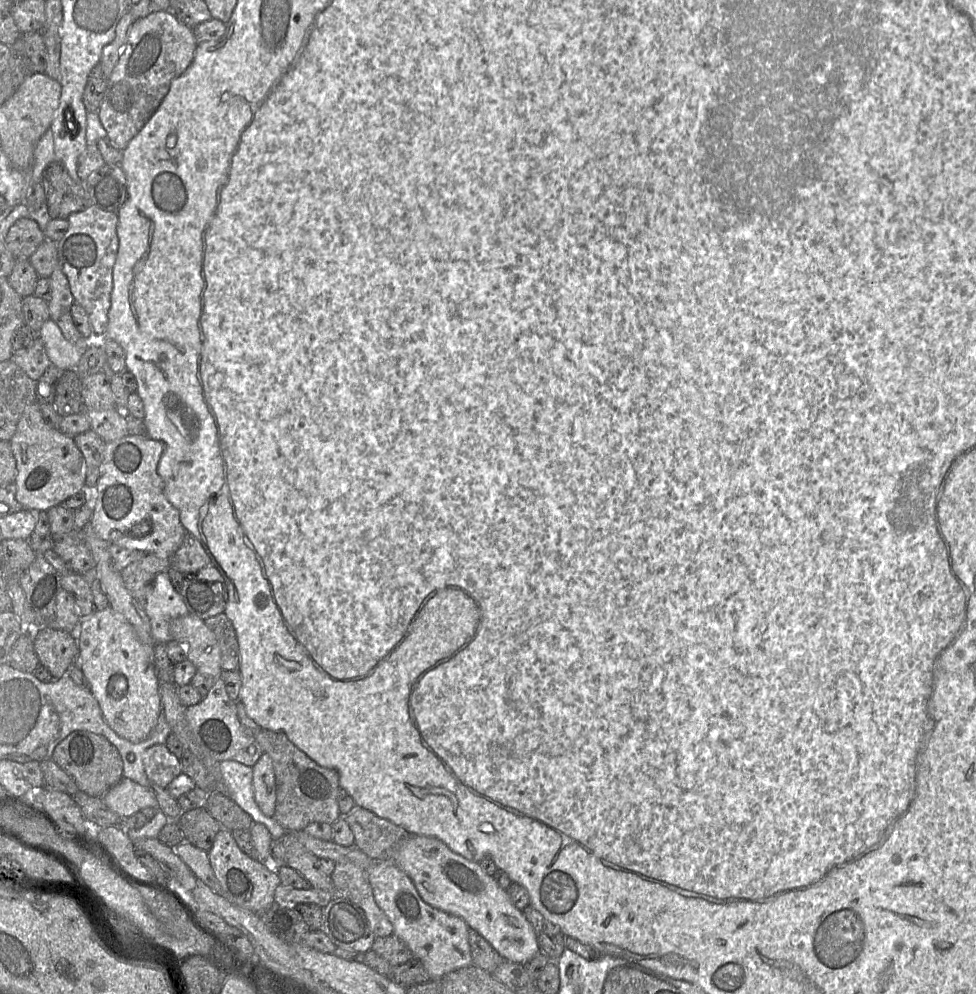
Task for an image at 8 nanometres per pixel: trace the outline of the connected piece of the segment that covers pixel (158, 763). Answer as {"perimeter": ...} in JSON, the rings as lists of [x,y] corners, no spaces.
{"perimeter":[[[165,744],[148,748],[143,754],[143,765],[148,779],[162,788],[182,773],[180,759]]]}

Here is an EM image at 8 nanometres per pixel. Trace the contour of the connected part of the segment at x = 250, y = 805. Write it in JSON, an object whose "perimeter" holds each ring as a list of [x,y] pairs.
{"perimeter":[[[232,760],[220,762],[226,794],[248,813],[255,823],[267,827],[274,839],[282,840],[287,832],[274,817],[267,817],[260,810],[254,797],[253,767]]]}

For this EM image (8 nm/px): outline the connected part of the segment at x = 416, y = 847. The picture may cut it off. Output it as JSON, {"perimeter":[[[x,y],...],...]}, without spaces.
{"perimeter":[[[415,834],[407,836],[401,842],[393,863],[412,879],[424,902],[463,919],[472,930],[479,933],[506,960],[505,962],[524,965],[540,952],[535,931],[524,913],[514,906],[506,890],[501,888],[494,877],[488,875],[479,863],[453,852],[437,838]]]}

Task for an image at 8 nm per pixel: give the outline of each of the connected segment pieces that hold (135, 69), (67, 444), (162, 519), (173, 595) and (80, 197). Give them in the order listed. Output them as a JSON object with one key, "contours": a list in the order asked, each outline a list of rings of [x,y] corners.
{"contours":[[[[173,11],[154,12],[140,18],[131,26],[127,42],[121,51],[118,63],[107,80],[106,90],[98,111],[100,121],[113,146],[124,151],[130,140],[145,126],[167,95],[171,82],[191,64],[198,42],[190,28],[180,22]]],[[[37,402],[25,409],[9,442],[17,468],[14,481],[16,499],[23,509],[34,512],[47,511],[86,489],[86,463],[74,442],[74,437],[48,426]]],[[[127,435],[120,439],[116,439],[106,443],[103,462],[101,464],[101,474],[96,484],[94,491],[90,492],[90,500],[93,501],[93,514],[90,519],[90,527],[94,533],[101,539],[129,550],[138,550],[148,553],[161,554],[163,556],[171,557],[181,546],[186,534],[186,530],[180,521],[179,511],[168,501],[164,492],[164,481],[158,473],[158,464],[160,458],[165,450],[165,444],[159,440],[154,440],[149,436],[132,436]]],[[[166,572],[155,576],[153,590],[144,602],[144,610],[150,619],[155,642],[163,644],[173,640],[171,622],[188,614],[181,595],[173,588]]],[[[57,160],[51,162],[44,169],[41,183],[45,190],[46,206],[51,219],[68,219],[70,215],[90,206],[90,195],[88,194],[84,183],[75,182],[69,175],[66,167]]]]}

